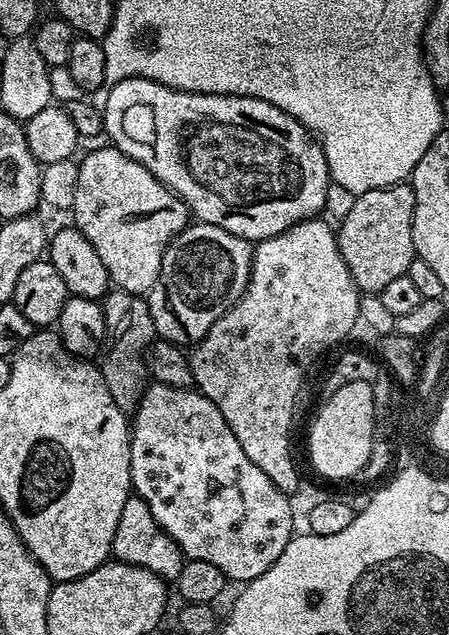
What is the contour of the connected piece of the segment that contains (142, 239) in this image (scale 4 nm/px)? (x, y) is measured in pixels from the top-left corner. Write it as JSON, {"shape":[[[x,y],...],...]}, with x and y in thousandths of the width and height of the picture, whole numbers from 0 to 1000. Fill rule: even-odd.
{"shape":[[[229,228],[205,238],[174,257],[174,299],[165,302],[165,323],[156,334],[158,350],[209,386],[227,417],[236,417],[243,441],[265,457],[301,465],[327,466],[330,457],[352,443],[365,395],[385,373],[423,351],[423,334],[414,321],[399,313],[334,266],[307,254],[281,247],[263,233]]]}

